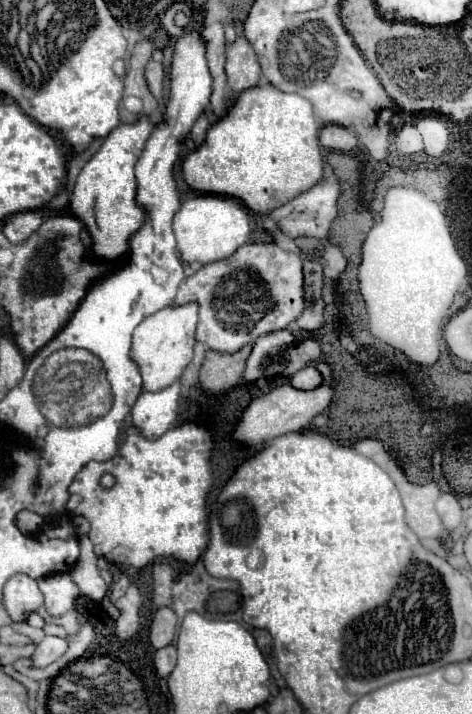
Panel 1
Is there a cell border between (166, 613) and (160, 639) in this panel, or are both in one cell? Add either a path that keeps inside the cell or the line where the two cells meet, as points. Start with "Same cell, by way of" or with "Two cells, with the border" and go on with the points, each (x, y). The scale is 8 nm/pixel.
Same cell, by way of (168, 628)

